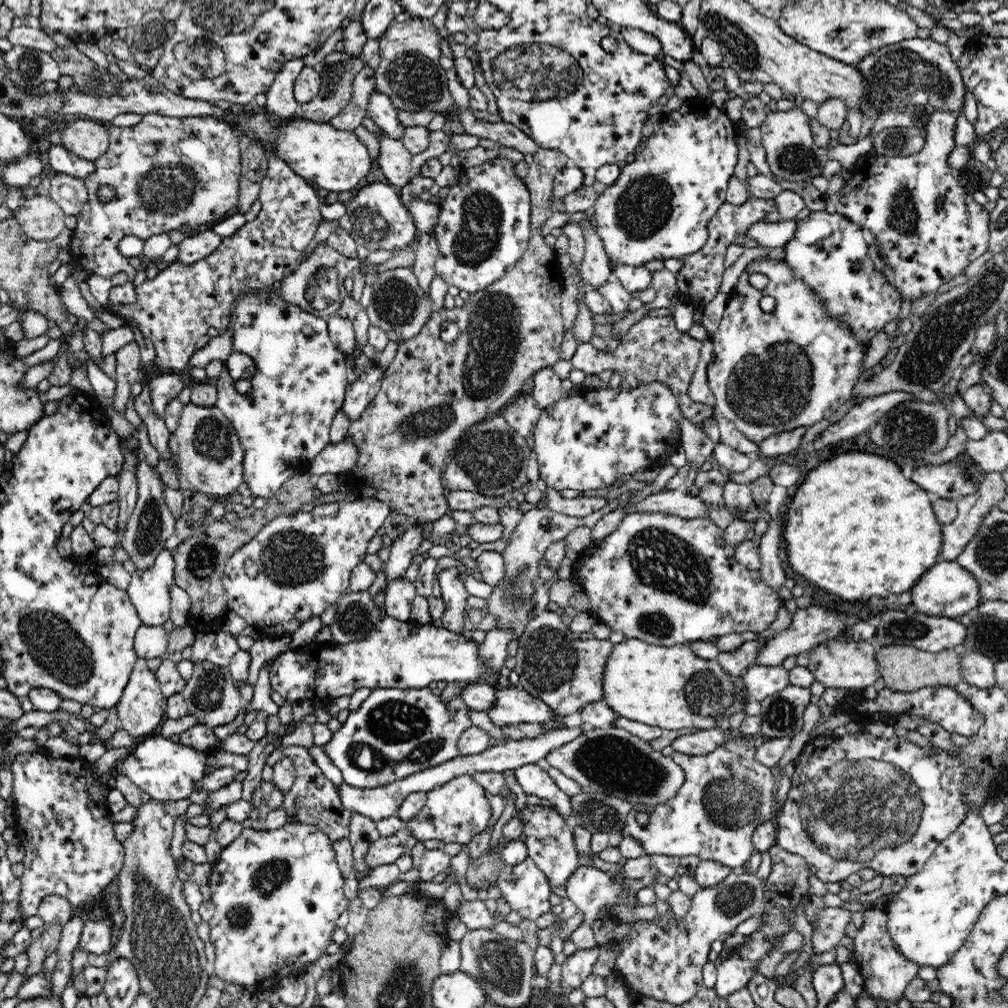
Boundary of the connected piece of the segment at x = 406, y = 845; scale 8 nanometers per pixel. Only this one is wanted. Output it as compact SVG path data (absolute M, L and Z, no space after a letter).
M402 826L396 834L380 837L375 843L371 844L366 854L366 861L373 869L382 864L394 863L403 855L409 854L411 848L418 844L418 840L407 826Z

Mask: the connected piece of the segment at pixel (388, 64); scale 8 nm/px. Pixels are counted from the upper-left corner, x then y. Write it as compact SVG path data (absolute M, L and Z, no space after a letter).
M407 17L402 22L394 21L379 40L381 62L375 72L375 81L380 93L391 98L399 111L422 110L447 112L454 106L449 92L447 72L440 67L441 37L429 19Z

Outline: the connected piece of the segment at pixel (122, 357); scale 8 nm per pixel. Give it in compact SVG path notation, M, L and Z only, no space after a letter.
M136 341L125 344L116 355L116 382L115 394L111 404L112 410L124 417L126 404L130 398L130 389L135 382L140 382L140 349Z

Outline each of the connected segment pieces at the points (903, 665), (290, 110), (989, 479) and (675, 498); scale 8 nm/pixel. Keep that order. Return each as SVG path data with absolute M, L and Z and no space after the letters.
M886 646L876 651L876 663L885 686L898 692L914 692L928 686L956 686L963 681L961 658L953 649L932 653L912 646Z
M303 58L286 60L276 74L268 93L261 99L266 109L280 119L290 119L299 114L294 98L294 80L306 66Z
M1001 471L984 474L984 479L979 484L979 489L971 495L956 500L957 517L947 525L943 525L942 560L956 561L957 556L964 550L964 547L976 536L984 517L990 509L998 507L998 504L1006 494L1006 482L1002 478Z
M684 488L649 495L642 502L628 508L627 512L636 510L670 513L688 519L709 516L709 508L699 495L691 494Z

